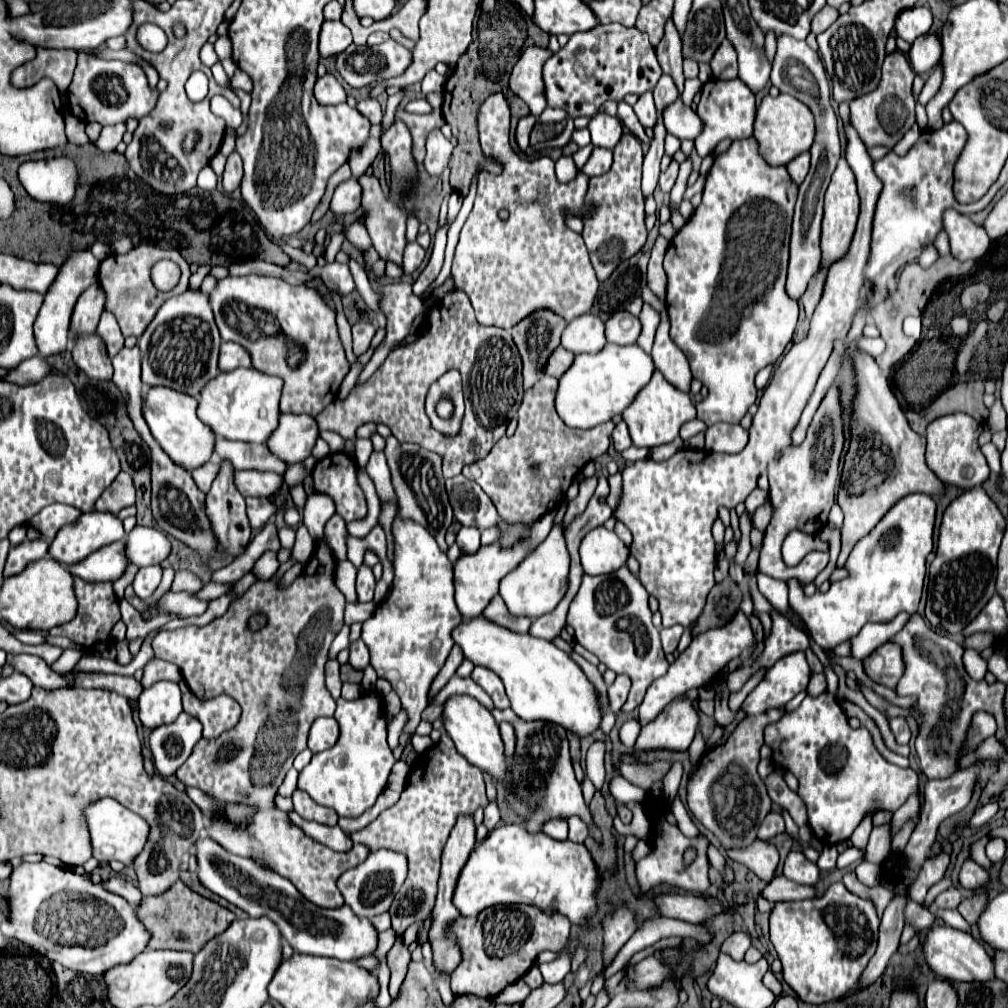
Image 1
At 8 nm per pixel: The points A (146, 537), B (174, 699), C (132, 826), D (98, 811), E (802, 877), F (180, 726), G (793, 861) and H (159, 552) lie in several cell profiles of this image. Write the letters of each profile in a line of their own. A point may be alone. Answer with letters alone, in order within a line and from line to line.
A H
B
C D
E G
F

